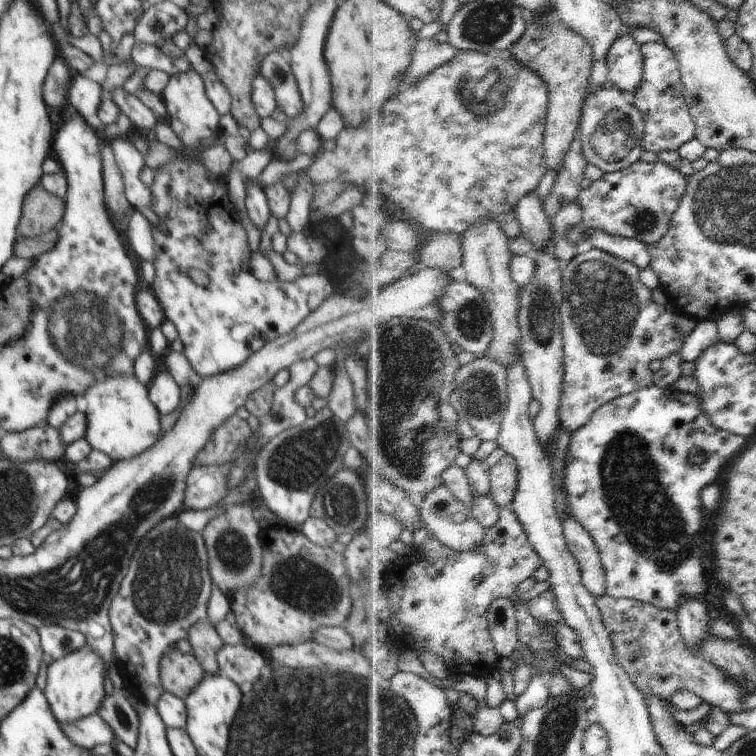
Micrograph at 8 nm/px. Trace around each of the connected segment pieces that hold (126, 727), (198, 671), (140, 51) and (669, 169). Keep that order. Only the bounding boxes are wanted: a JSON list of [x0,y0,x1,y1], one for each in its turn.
[[97,691,139,748],[159,648,207,700],[131,42,190,75],[577,162,689,246]]

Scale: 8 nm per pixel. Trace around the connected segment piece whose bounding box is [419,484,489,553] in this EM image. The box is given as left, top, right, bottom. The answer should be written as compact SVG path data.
M444 484L439 489L433 490L426 498L420 499L419 506L427 529L442 544L463 553L473 551L484 543L489 530L478 520L474 511L450 490L448 485Z

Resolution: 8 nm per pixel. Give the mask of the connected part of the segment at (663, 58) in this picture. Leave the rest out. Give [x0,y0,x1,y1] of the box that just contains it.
[635,42,699,154]

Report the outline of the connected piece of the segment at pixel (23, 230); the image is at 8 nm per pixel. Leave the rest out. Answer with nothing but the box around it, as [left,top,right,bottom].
[17,184,65,237]

